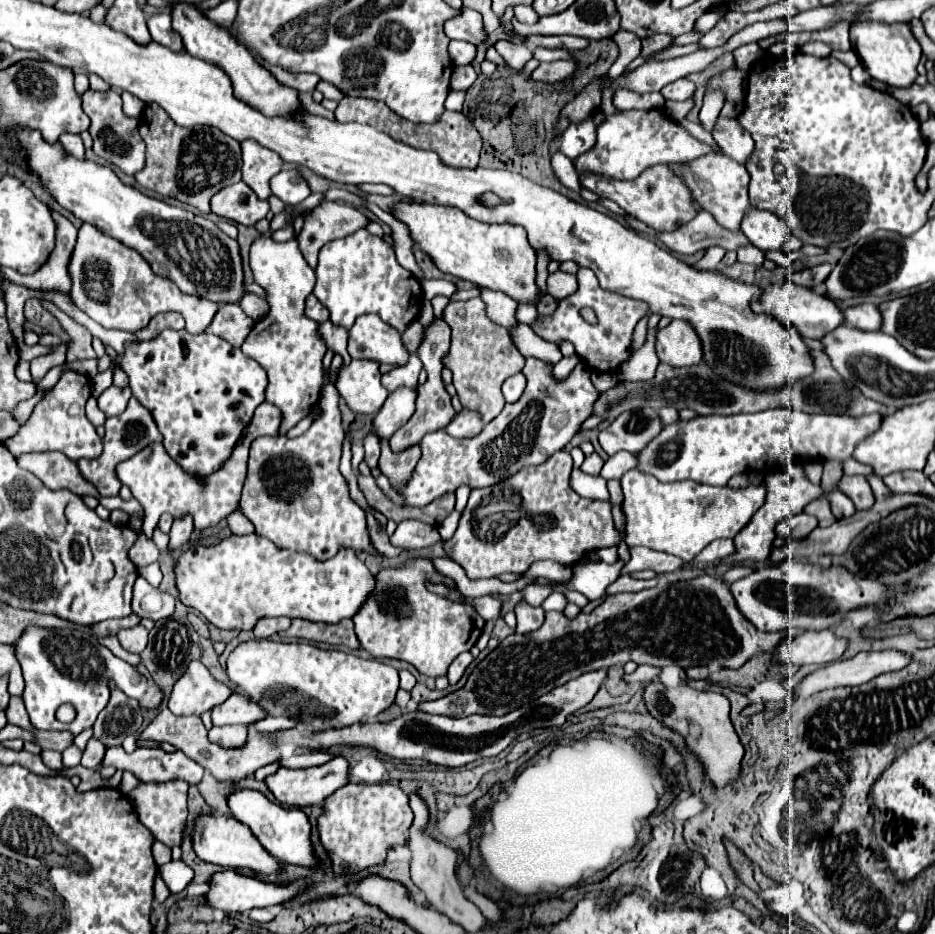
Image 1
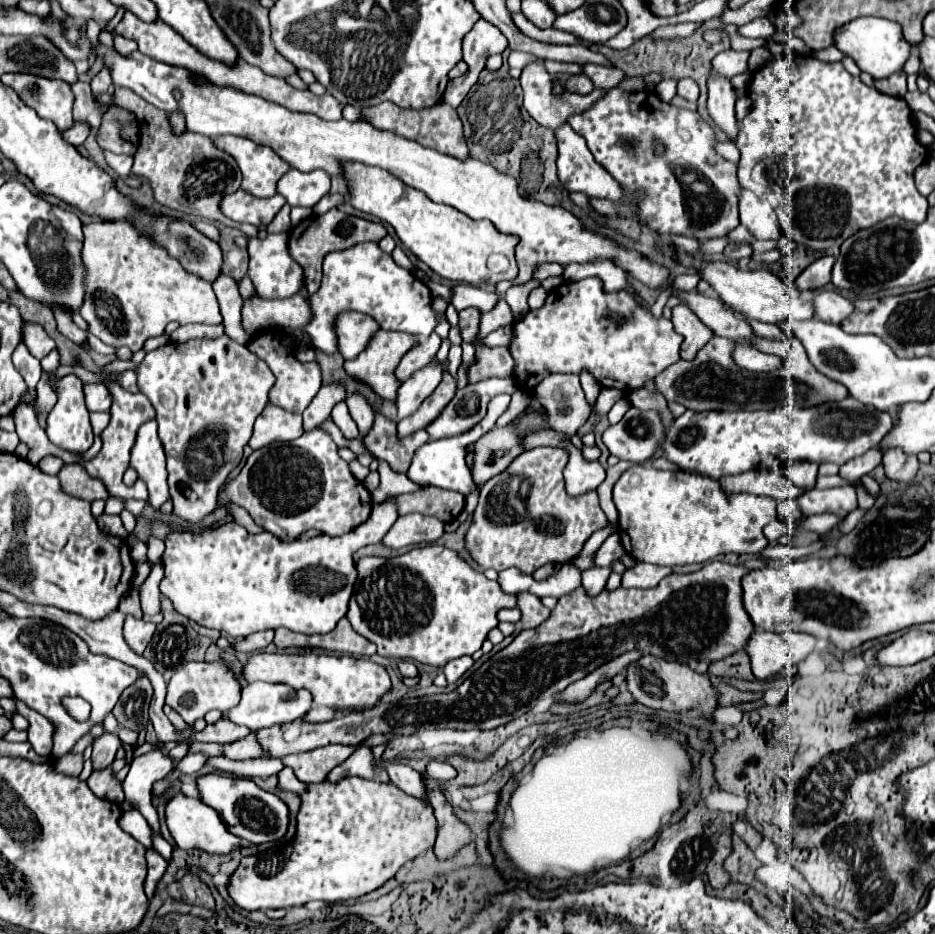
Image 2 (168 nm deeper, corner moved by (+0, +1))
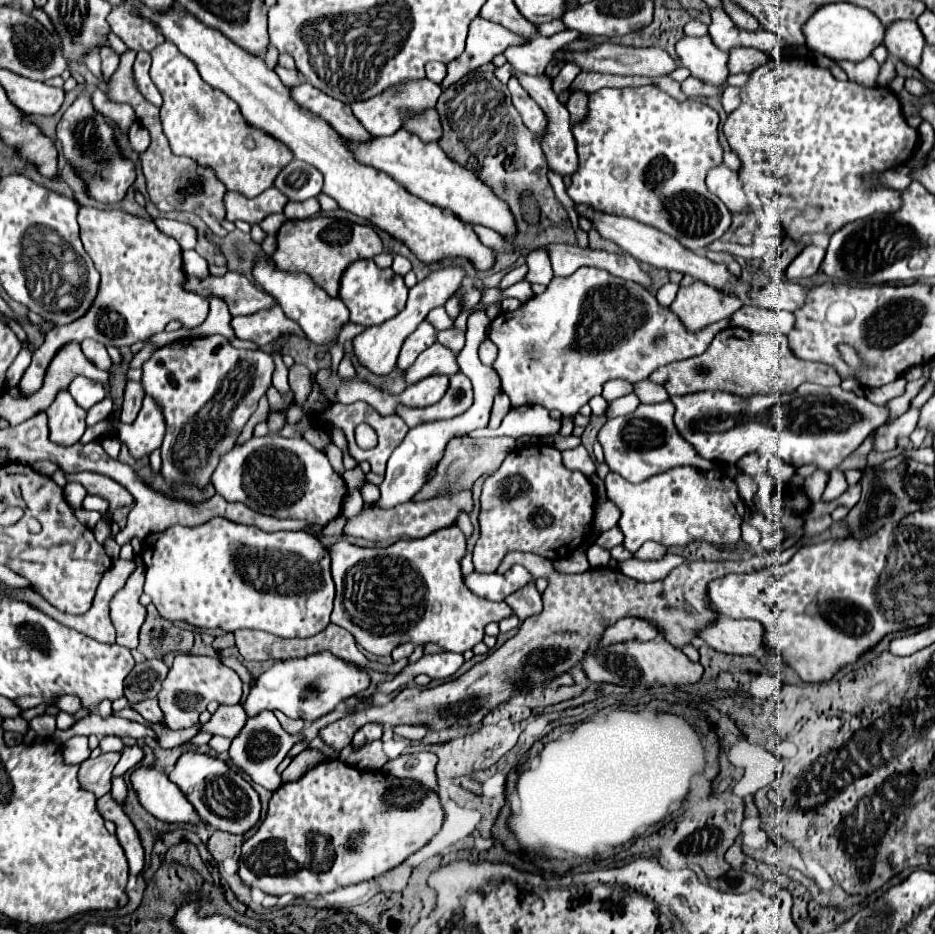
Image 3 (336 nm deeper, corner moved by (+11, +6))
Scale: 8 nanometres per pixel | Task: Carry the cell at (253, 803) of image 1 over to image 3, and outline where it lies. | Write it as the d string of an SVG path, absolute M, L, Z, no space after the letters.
M199 751L183 753L175 769L169 773L169 779L183 791L193 809L197 809L201 821L213 825L215 829L237 835L249 831L259 821L261 803L257 791L237 771L233 771L233 767L213 755Z

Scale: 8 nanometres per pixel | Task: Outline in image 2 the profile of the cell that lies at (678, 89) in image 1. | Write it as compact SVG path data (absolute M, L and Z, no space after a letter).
M682 78L678 80L678 96L682 96L684 100L696 102L698 100L698 84L692 78Z

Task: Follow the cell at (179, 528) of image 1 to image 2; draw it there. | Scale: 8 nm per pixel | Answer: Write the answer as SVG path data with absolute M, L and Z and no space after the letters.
M220 336L182 344L168 342L146 352L136 376L140 392L156 410L158 434L168 458L174 514L188 524L198 524L218 506L218 488L240 464L252 424L268 404L274 374L246 346Z

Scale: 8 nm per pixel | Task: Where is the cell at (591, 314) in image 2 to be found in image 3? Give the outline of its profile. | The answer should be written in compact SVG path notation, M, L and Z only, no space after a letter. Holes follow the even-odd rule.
M581 267L569 277L553 277L545 293L535 295L519 309L499 313L489 327L489 339L499 349L493 369L501 379L501 391L511 399L511 407L541 405L547 411L557 409L563 415L577 415L579 407L589 403L591 397L601 395L603 383L609 379L637 383L647 379L661 365L701 355L727 325L729 321L723 319L697 333L689 333L689 329L681 325L681 319L669 307L661 307L655 295L641 289L641 285L613 277L597 267ZM659 335L663 341L655 345L655 337Z

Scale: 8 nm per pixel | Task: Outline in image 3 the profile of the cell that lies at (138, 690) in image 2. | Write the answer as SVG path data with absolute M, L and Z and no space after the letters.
M149 659L137 663L125 679L125 697L129 699L129 705L149 697L157 697L167 673L169 667L161 659Z

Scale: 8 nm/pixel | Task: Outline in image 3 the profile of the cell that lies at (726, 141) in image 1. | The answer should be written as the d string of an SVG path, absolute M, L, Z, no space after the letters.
M709 35L705 37L681 37L675 45L677 57L683 67L691 71L693 77L703 79L711 85L725 83L729 71L727 71L727 59L729 55L721 49L717 49Z

